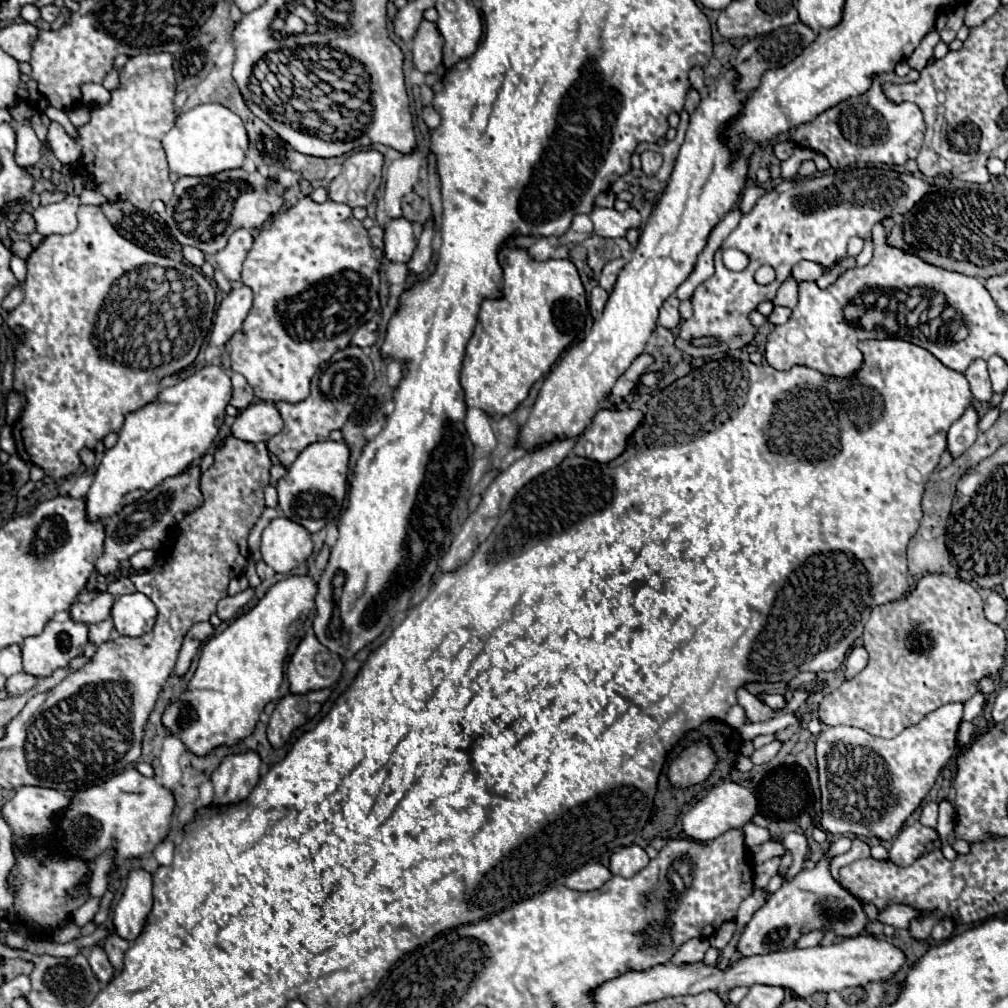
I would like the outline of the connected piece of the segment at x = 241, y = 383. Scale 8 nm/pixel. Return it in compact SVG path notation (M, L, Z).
M231 374L231 380L233 380L233 398L231 398L231 404L237 408L237 410L243 410L247 408L249 404L255 402L255 394L251 390L251 386L247 384L247 380L239 374Z

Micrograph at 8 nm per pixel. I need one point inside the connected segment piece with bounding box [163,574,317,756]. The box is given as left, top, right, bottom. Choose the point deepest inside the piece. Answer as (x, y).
(240, 670)

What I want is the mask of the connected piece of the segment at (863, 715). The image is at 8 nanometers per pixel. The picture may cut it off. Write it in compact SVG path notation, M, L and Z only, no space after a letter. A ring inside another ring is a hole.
M923 574L903 598L875 606L865 624L863 644L869 652L867 666L853 680L843 682L823 698L819 720L827 726L855 726L881 738L895 738L943 704L967 702L979 690L981 678L999 676L1007 652L1005 632L985 618L979 592L969 582L947 574Z

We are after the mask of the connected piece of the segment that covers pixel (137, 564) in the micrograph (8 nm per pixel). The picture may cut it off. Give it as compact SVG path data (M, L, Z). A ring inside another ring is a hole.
M141 550L137 552L135 556L131 556L131 566L137 570L137 572L145 572L147 568L151 568L151 564L155 562L155 552L153 550Z

